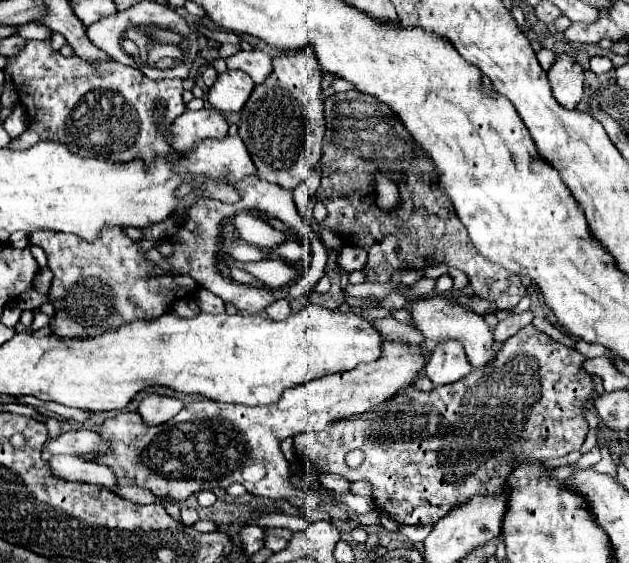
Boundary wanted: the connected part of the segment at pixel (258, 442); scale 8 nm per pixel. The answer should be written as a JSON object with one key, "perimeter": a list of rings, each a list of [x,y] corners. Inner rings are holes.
{"perimeter":[[[384,341],[380,359],[372,363],[362,363],[354,367],[352,371],[324,375],[320,379],[314,379],[312,383],[286,389],[280,401],[274,405],[244,407],[244,405],[216,403],[210,399],[192,397],[188,405],[174,419],[158,427],[146,427],[138,413],[118,413],[114,419],[106,419],[100,429],[100,435],[104,435],[112,443],[112,449],[108,451],[108,455],[91,459],[91,461],[112,467],[116,477],[120,479],[120,487],[138,485],[138,487],[150,489],[158,497],[168,495],[168,497],[174,497],[176,501],[184,501],[192,493],[202,491],[202,489],[216,489],[216,487],[228,487],[232,483],[242,483],[246,491],[252,495],[262,495],[270,499],[286,499],[292,505],[302,505],[302,507],[320,507],[322,505],[320,497],[310,495],[290,483],[290,469],[288,469],[290,465],[282,455],[280,443],[300,433],[322,431],[326,429],[328,423],[366,413],[372,407],[384,401],[390,401],[392,397],[396,397],[398,391],[414,385],[424,365],[426,365],[426,355],[424,355],[422,345],[408,343],[408,341]]]}

